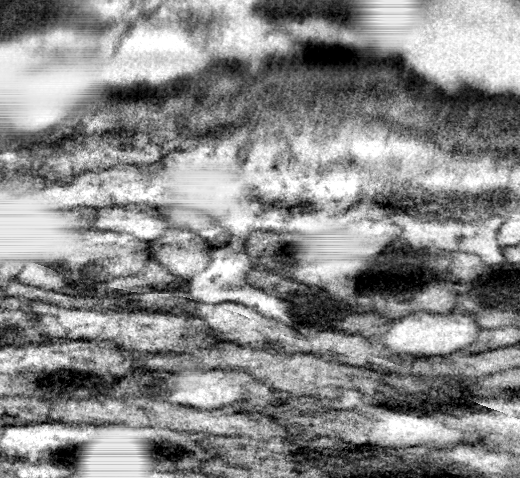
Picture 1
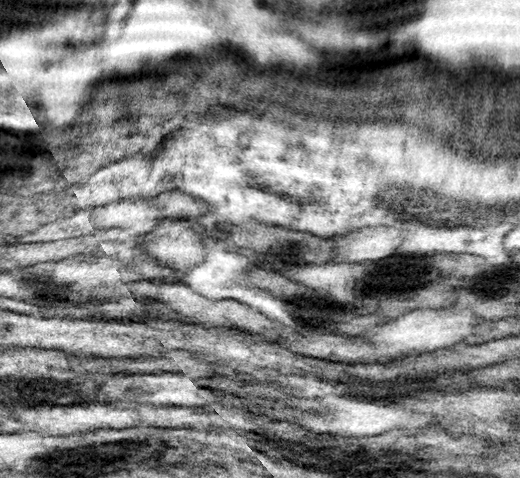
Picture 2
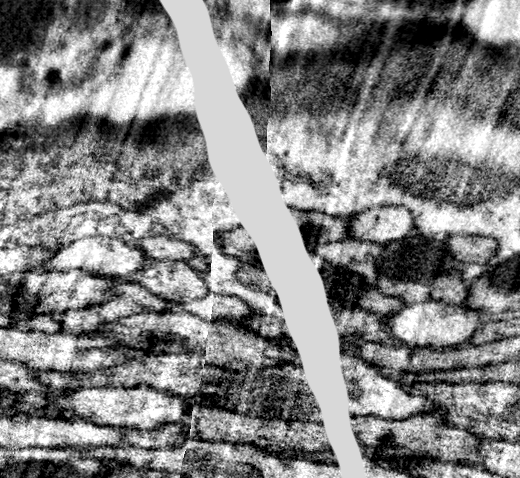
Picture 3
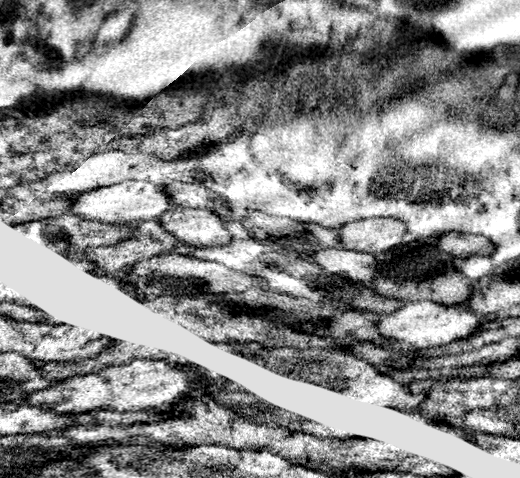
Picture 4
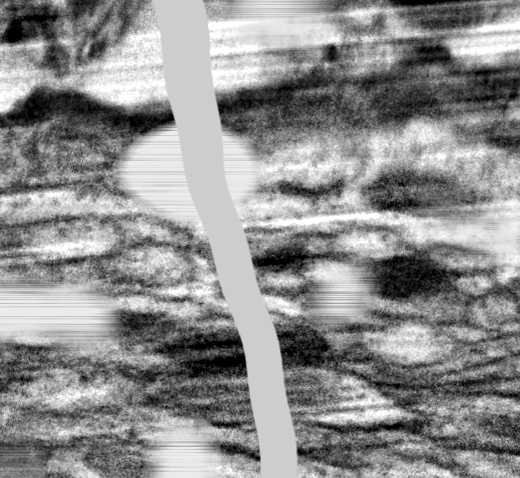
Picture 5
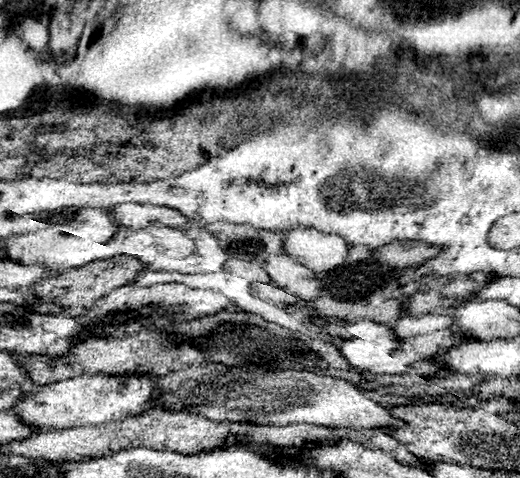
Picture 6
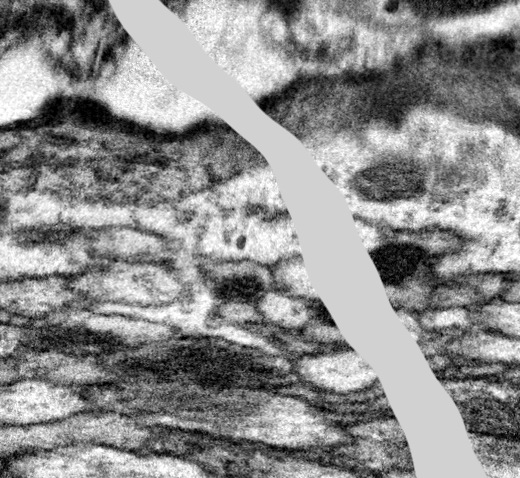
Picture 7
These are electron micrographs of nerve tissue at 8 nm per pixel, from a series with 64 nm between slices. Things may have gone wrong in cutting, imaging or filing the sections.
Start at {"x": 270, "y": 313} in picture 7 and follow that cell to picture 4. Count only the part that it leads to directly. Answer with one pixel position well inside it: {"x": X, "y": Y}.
{"x": 352, "y": 265}

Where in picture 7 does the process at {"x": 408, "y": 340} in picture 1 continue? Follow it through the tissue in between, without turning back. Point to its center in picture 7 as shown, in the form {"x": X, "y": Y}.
{"x": 344, "y": 372}

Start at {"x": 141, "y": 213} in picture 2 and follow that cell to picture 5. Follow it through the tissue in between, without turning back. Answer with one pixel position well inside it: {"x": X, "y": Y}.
{"x": 64, "y": 240}

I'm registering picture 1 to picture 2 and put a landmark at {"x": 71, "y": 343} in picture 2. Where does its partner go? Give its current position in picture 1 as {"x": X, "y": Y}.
{"x": 97, "y": 334}

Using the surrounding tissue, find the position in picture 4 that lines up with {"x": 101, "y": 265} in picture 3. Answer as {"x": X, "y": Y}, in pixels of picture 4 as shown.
{"x": 143, "y": 206}

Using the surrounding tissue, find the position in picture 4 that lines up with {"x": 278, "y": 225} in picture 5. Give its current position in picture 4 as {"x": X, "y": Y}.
{"x": 276, "y": 211}

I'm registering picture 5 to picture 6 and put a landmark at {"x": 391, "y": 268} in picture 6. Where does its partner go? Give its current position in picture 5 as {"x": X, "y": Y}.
{"x": 431, "y": 270}

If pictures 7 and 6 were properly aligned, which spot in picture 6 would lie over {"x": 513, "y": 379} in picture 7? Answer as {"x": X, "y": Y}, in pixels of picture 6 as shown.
{"x": 480, "y": 394}

